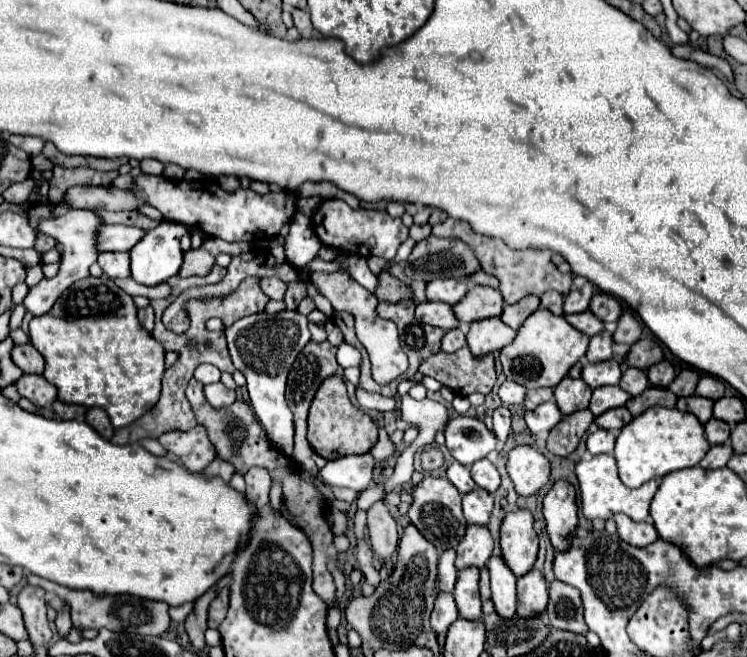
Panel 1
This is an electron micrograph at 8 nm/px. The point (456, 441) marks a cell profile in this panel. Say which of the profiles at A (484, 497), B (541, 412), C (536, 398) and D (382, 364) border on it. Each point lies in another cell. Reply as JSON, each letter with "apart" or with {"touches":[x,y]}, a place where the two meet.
{"A":"apart","B":"apart","C":"apart","D":"apart"}

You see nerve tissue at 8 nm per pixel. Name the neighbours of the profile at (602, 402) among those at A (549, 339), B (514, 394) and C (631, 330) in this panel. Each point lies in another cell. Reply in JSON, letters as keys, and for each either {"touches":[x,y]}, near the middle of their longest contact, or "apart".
{"A":"apart","B":"apart","C":"apart"}

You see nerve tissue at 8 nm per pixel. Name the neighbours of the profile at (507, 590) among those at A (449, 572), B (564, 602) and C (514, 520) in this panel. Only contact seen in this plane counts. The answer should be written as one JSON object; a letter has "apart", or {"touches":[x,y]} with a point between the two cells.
{"A":"apart","B":"apart","C":{"touches":[508,567]}}

